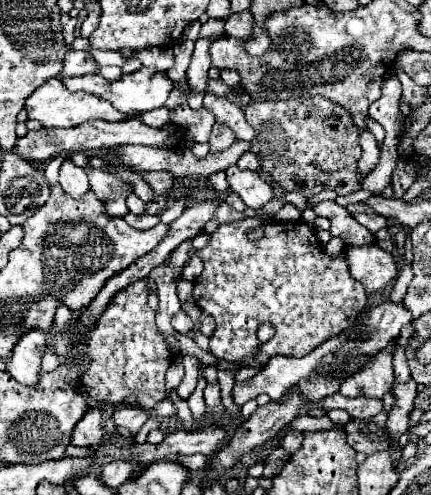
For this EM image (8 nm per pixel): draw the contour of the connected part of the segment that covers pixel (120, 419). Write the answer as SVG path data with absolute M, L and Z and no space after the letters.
M127 406L127 408L117 408L113 412L113 422L115 426L121 426L121 428L127 428L133 436L141 430L141 426L147 422L147 412L145 410L139 410L137 406Z

